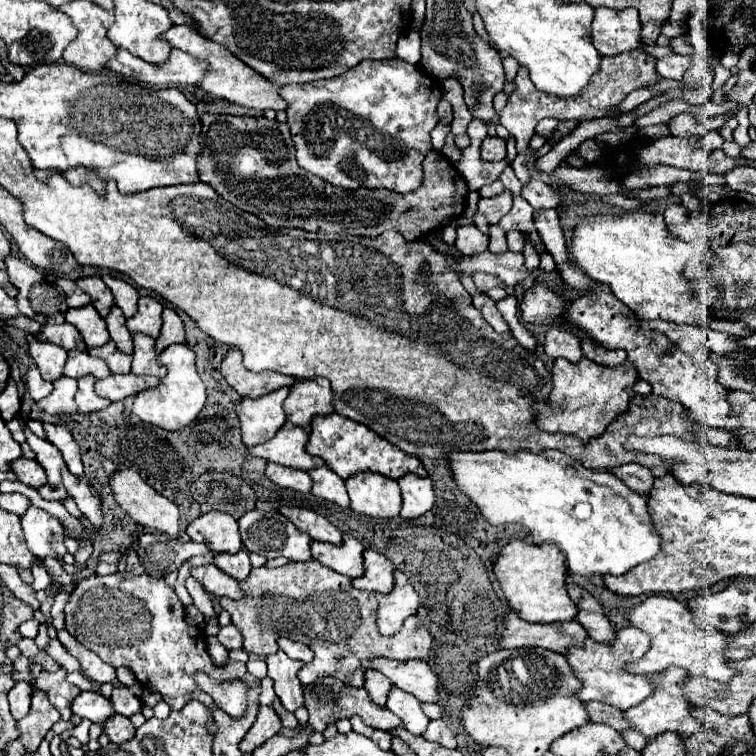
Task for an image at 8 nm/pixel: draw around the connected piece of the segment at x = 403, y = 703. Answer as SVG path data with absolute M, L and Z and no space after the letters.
M393 687L391 693L389 693L389 699L387 699L387 705L385 707L403 721L403 727L409 733L423 735L423 731L427 729L429 717L423 713L421 701L415 699L413 695L409 695L409 693Z

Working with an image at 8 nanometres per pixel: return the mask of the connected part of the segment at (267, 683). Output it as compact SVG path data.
M265 677L261 679L261 695L259 695L259 701L261 705L271 705L275 701L275 691L273 691L273 679Z

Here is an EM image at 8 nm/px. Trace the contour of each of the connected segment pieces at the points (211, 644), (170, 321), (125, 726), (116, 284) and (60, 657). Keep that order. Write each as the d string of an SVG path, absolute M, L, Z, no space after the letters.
M207 637L207 651L215 663L225 663L229 659L227 649L217 641L217 637Z
M165 309L163 311L163 329L161 329L161 335L157 337L155 349L157 353L161 353L165 347L173 343L185 343L185 331L183 331L183 323L179 315L173 309Z
M115 713L115 717L111 717L105 723L105 733L111 739L111 743L121 745L121 743L127 743L129 739L135 737L135 727L133 727L133 723L127 717Z
M103 275L103 281L111 289L111 293L115 297L115 305L123 311L125 319L131 319L131 315L135 315L135 311L137 311L137 299L139 299L137 289L129 283L125 283L123 279L117 279L111 275Z
M51 639L49 647L47 647L45 651L47 651L63 669L67 669L67 671L81 671L79 661L59 643L59 639Z

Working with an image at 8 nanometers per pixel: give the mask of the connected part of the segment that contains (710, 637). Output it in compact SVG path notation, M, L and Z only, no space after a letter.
M651 595L641 605L637 605L631 615L631 625L651 635L651 649L637 661L627 667L627 671L653 675L665 671L669 667L681 667L689 671L689 675L703 675L711 677L719 683L731 681L735 669L729 667L729 659L725 657L727 651L727 635L719 629L701 629L695 623L695 615L691 609L675 599L663 595Z

